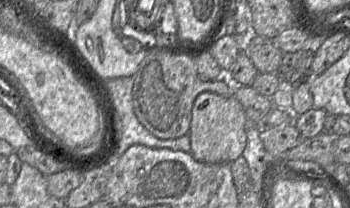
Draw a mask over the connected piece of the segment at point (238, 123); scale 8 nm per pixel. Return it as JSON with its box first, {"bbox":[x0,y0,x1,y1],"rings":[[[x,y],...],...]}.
{"bbox":[190,92,249,164],"rings":[[[202,92],[193,104],[190,124],[191,154],[195,160],[208,164],[231,164],[247,144],[249,122],[241,103],[236,97],[224,97],[213,92]]]}

